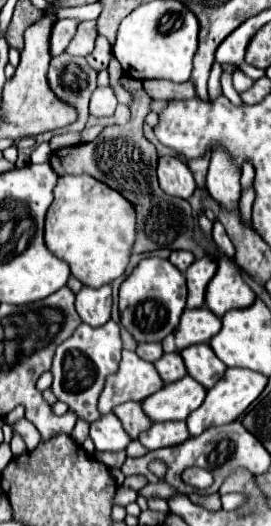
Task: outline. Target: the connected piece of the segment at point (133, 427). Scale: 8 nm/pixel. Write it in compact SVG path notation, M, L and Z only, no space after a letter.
M128 401L128 403L114 407L114 415L122 421L122 425L132 435L132 439L136 439L142 431L150 429L150 425L152 425L150 417L142 411L140 403L134 403L134 401Z

